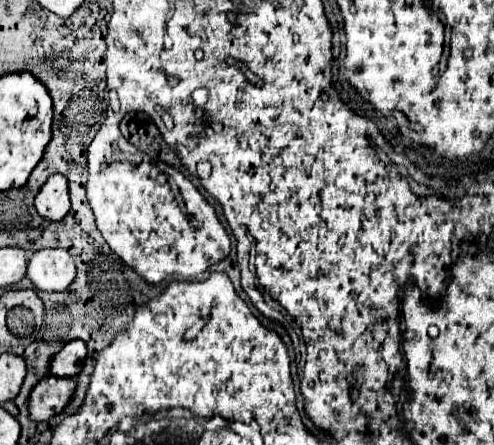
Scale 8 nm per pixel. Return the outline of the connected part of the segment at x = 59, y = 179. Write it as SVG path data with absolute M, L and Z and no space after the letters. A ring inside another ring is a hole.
M54 174L36 194L34 206L40 216L48 220L62 220L70 212L68 180L62 174Z

